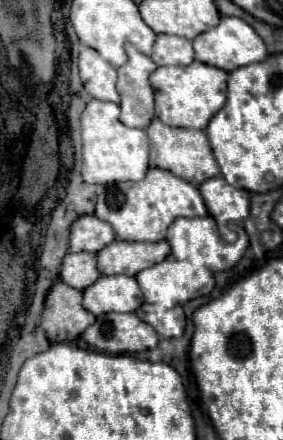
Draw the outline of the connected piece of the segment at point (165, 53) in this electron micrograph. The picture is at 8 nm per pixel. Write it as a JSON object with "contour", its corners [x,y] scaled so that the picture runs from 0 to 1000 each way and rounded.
{"contour":[[[558,77],[544,100],[537,136],[565,150],[643,150],[686,141],[686,109],[678,95],[636,82]]]}

